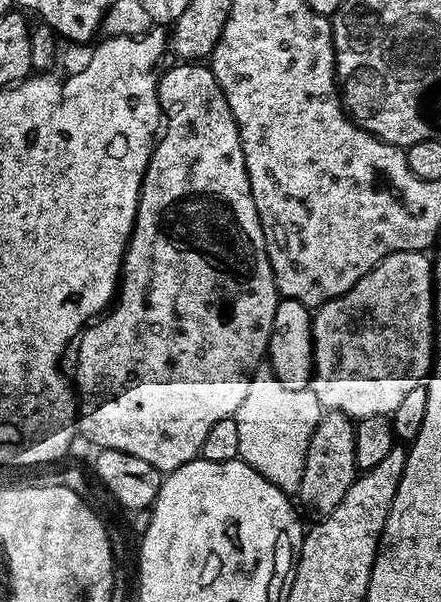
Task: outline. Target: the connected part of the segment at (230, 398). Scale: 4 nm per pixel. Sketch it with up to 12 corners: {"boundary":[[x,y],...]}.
{"boundary":[[210,66],[165,122],[117,298],[77,340],[82,438],[200,458],[275,288]]}

